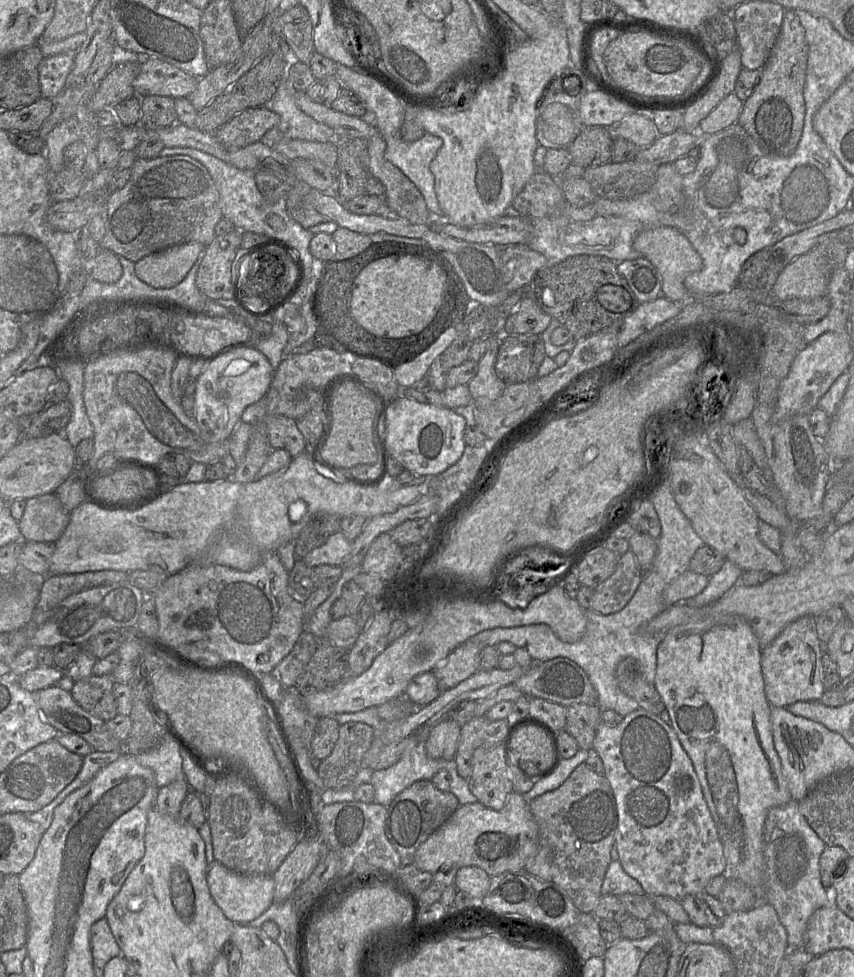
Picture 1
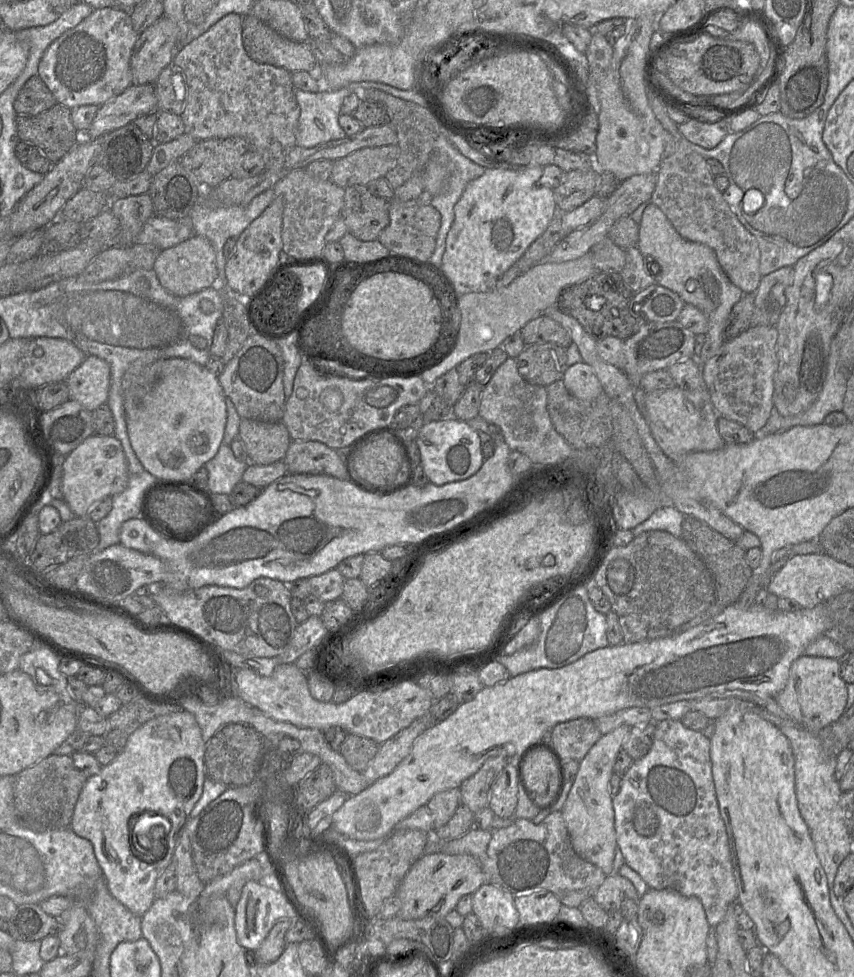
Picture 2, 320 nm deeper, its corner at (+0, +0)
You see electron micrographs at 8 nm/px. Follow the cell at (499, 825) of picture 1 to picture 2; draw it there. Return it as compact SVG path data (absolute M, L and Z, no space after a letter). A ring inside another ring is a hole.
M423 854L398 886L396 894L401 901L401 908L397 917L404 920L417 920L427 916L445 917L455 909L462 896L473 894L483 884L485 884L485 875L472 856Z

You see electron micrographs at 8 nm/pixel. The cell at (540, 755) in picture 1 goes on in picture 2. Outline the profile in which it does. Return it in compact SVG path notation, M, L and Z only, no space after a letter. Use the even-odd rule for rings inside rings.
M539 749L525 759L523 775L526 786L540 809L552 807L559 799L561 775L550 753Z

